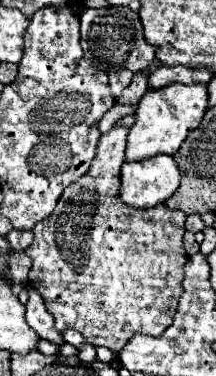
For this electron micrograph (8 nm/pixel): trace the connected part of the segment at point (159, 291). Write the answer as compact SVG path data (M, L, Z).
M113 127L109 133L101 135L89 171L87 171L83 177L79 177L75 183L71 183L71 185L63 191L63 195L59 197L55 211L53 211L47 219L39 221L39 223L33 227L35 239L33 239L31 247L27 247L27 251L25 251L25 253L33 259L33 267L31 267L31 271L29 271L29 285L35 287L35 291L39 291L39 295L41 295L43 301L45 301L47 311L55 317L55 329L57 329L57 331L77 329L77 331L85 337L85 341L91 343L93 347L99 347L99 345L101 345L101 347L107 347L107 349L111 349L111 351L115 351L115 353L119 353L119 351L129 343L129 339L131 339L135 333L145 333L145 335L159 337L159 335L173 323L173 315L175 315L175 311L177 311L177 301L179 301L179 297L181 297L181 293L183 293L183 289L181 289L183 265L187 263L187 253L185 253L185 249L183 249L183 233L185 233L185 227L183 227L183 225L185 225L187 215L185 215L183 211L179 211L179 209L169 209L165 203L159 203L159 205L155 205L155 207L151 207L151 209L139 211L139 209L133 209L133 207L125 205L125 203L121 201L121 197L119 197L119 185L121 185L121 183L119 183L119 169L121 169L123 157L125 157L125 139L127 139L127 133L129 133L127 127Z

